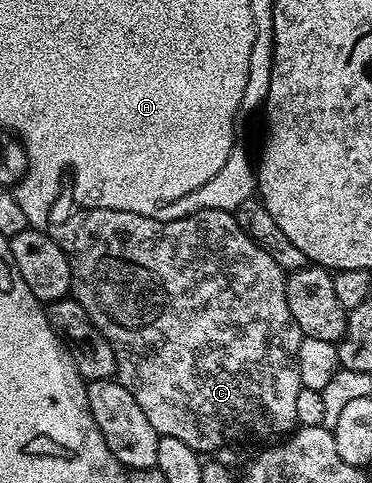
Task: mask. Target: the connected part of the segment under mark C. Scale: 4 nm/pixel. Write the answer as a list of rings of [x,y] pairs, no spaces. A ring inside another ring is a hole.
[[[88,208],[75,210],[72,216],[65,217],[57,224],[54,225],[56,228],[53,228],[53,235],[57,246],[65,250],[65,258],[69,258],[71,267],[70,295],[81,306],[85,306],[85,314],[89,314],[93,326],[97,326],[109,346],[113,346],[119,383],[125,386],[125,390],[129,390],[129,394],[133,394],[133,398],[137,398],[137,406],[141,406],[145,418],[149,418],[153,430],[157,430],[160,436],[181,438],[185,446],[197,453],[206,454],[215,452],[226,444],[259,444],[262,440],[273,439],[274,436],[286,437],[300,423],[299,392],[304,391],[304,386],[298,352],[304,335],[300,332],[293,314],[289,314],[287,276],[283,268],[277,266],[277,262],[273,262],[273,258],[269,258],[269,254],[265,254],[265,250],[261,250],[261,246],[257,246],[257,242],[253,242],[249,234],[245,234],[232,213],[221,209],[201,209],[200,212],[175,221],[161,222],[132,212]]]

